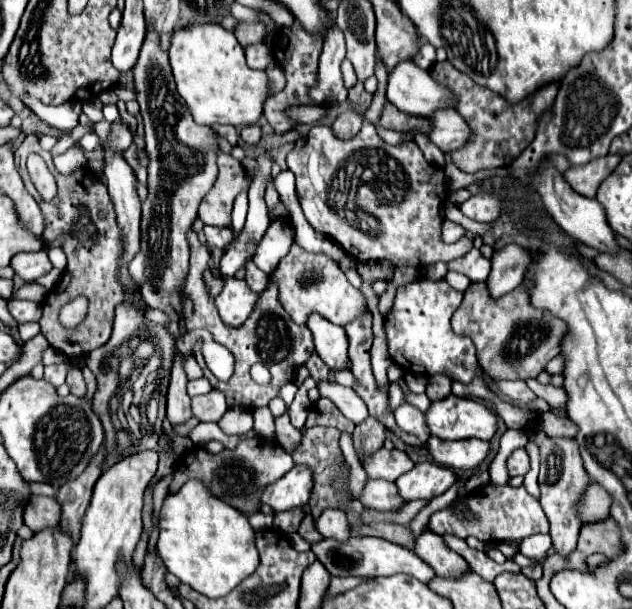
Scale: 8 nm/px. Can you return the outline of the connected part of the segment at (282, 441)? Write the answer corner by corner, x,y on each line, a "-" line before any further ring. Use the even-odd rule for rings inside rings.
287,412
275,419
275,431
276,435
278,435
278,445
280,445
286,453
292,453
292,451
296,449
296,445
300,443
300,439
302,439
300,429
292,427

